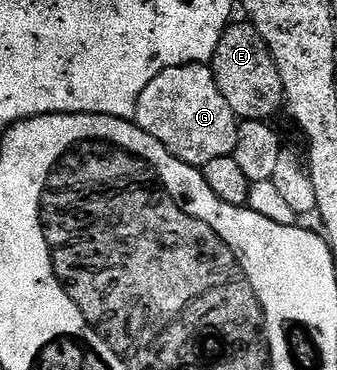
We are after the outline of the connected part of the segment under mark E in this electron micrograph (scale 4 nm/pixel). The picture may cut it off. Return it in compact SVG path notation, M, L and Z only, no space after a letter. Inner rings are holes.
M231 23L215 47L211 68L227 107L231 107L234 117L241 121L269 121L285 105L285 88L279 75L279 67L252 23L237 25Z

